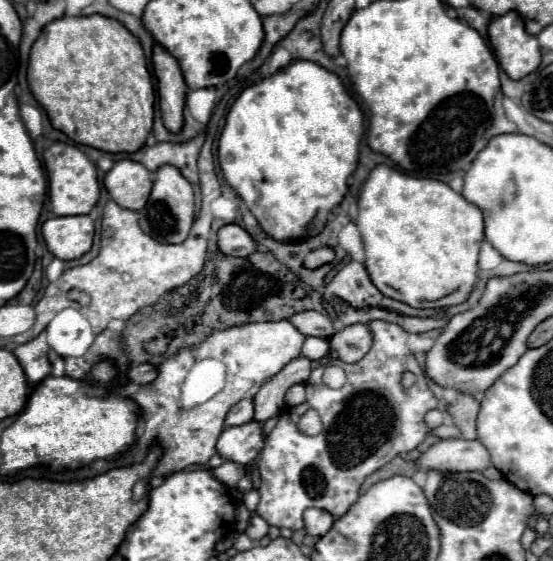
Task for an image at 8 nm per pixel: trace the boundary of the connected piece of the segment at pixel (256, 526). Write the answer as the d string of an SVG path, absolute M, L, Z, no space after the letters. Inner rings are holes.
M253 515L253 517L251 517L251 521L249 521L249 527L245 529L245 533L247 533L247 537L249 537L249 539L259 541L263 535L267 535L267 529L269 529L267 521L263 521L259 515Z

